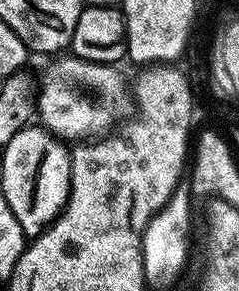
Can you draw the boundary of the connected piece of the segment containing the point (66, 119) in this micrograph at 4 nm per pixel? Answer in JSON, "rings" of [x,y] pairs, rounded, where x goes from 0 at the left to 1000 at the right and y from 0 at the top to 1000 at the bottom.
{"rings":[[[247,196],[230,210],[180,271],[172,265],[155,306],[155,395],[176,433],[268,485],[347,485],[368,471],[418,467],[460,440],[448,433],[477,409],[498,337],[515,326],[502,234],[460,216],[377,216],[310,196]]]}

